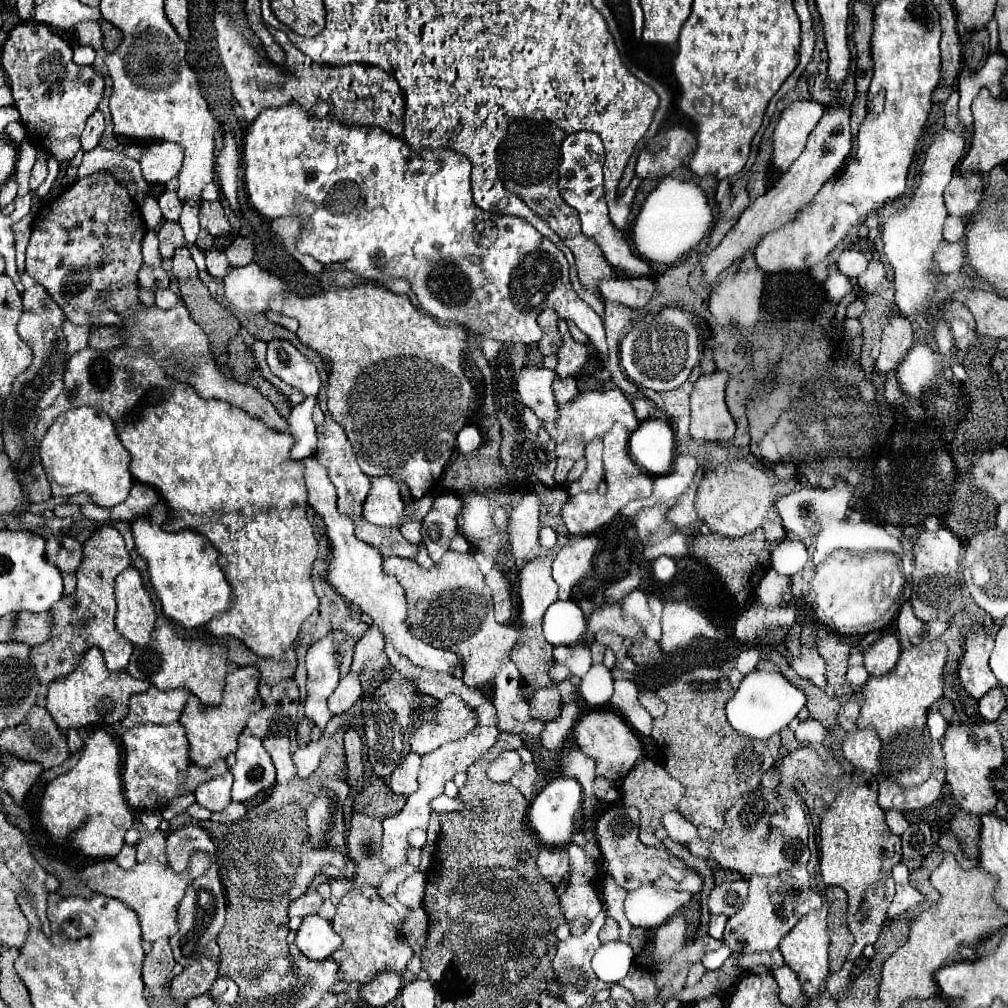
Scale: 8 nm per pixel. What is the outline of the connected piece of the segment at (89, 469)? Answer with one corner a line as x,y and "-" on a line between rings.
83,406
63,412
45,432
39,444
39,454
51,482
53,496
73,496
87,492
93,496
95,504
113,508
127,498
133,486
129,472
129,452
123,448
113,420
103,414
103,410

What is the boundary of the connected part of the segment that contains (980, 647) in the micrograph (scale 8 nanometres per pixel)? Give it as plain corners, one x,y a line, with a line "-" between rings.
965,640
965,654
959,662
959,678
963,682
963,688
977,700
987,690
997,686
997,678
989,668
991,650
991,644
967,644

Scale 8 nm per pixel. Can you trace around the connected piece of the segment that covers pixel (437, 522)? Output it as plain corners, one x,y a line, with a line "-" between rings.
445,492
435,498
433,508
423,518
421,536
433,560
439,560
443,556
443,552
449,548
449,540
453,540
457,534
457,516
461,512
461,506
461,498
457,498
453,492

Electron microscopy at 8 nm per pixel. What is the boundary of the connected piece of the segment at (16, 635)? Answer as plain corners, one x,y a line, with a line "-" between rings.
23,612
17,616
17,628
13,632
13,640
25,642
29,646
37,646
49,638
51,628
53,628
51,612
43,612
43,614

